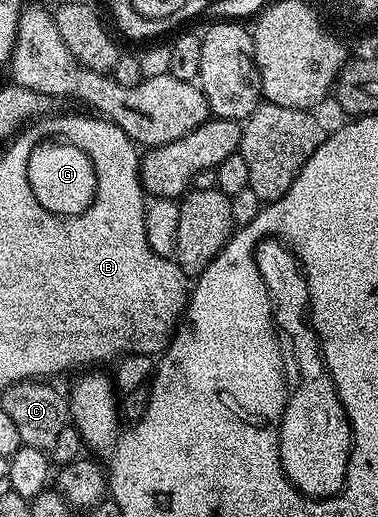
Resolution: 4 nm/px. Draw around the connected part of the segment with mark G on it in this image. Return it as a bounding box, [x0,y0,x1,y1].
[28,140,96,216]

